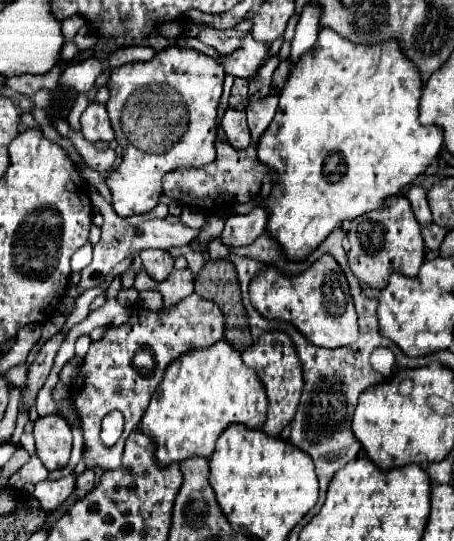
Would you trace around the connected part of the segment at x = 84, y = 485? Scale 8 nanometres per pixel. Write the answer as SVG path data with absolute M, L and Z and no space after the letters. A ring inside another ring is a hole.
M84 470L78 480L76 480L76 492L78 492L78 498L84 496L84 492L92 490L94 488L94 482L96 482L96 474L94 470Z

